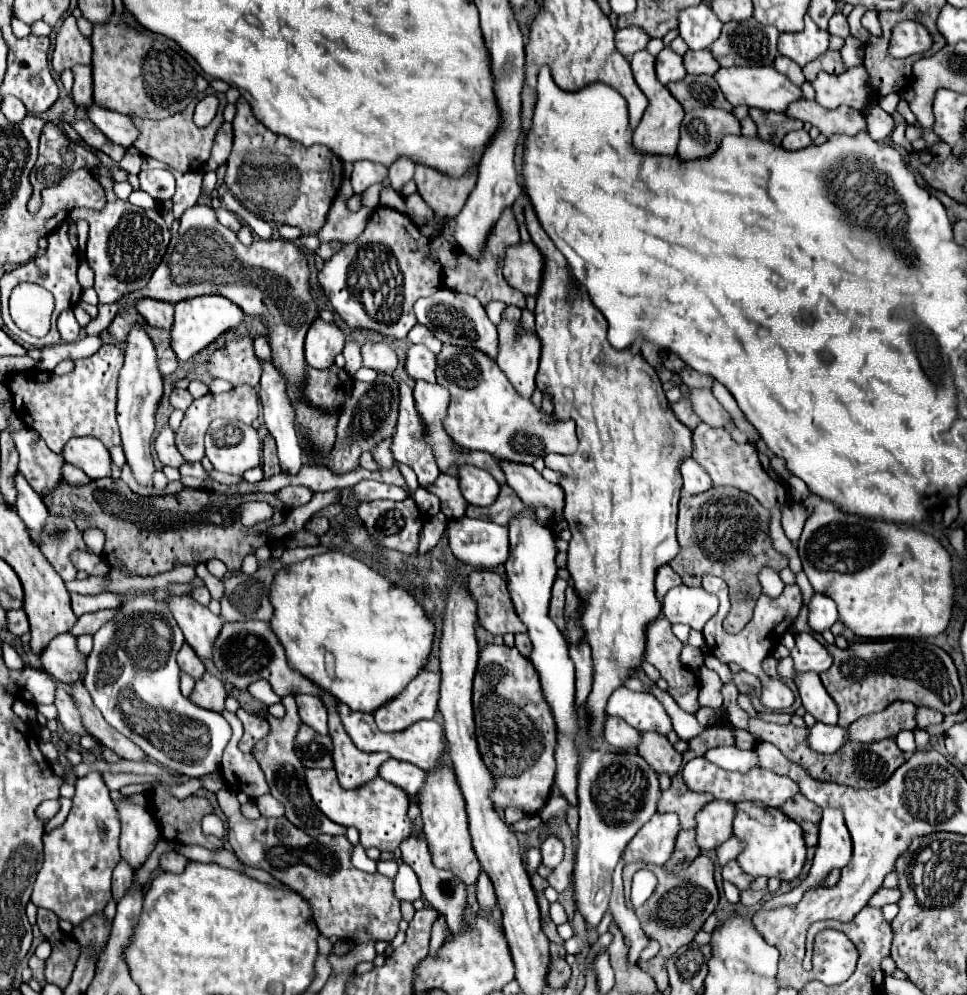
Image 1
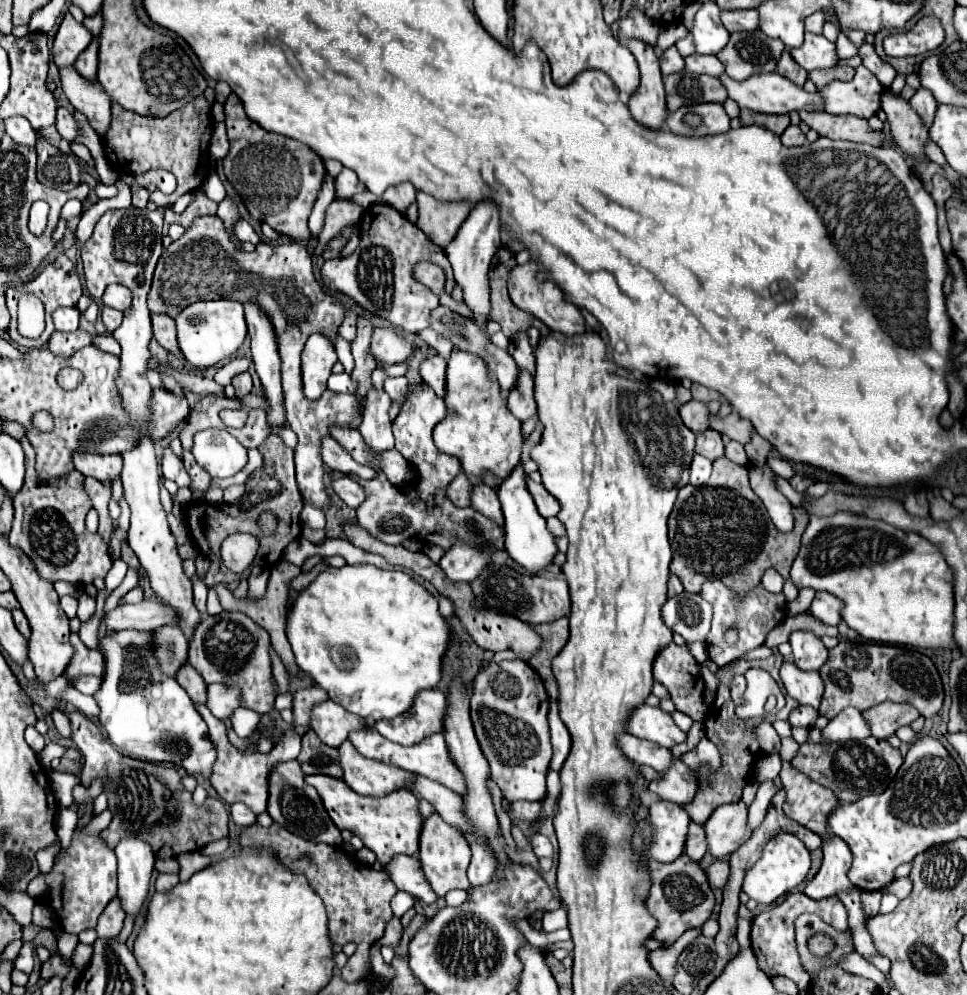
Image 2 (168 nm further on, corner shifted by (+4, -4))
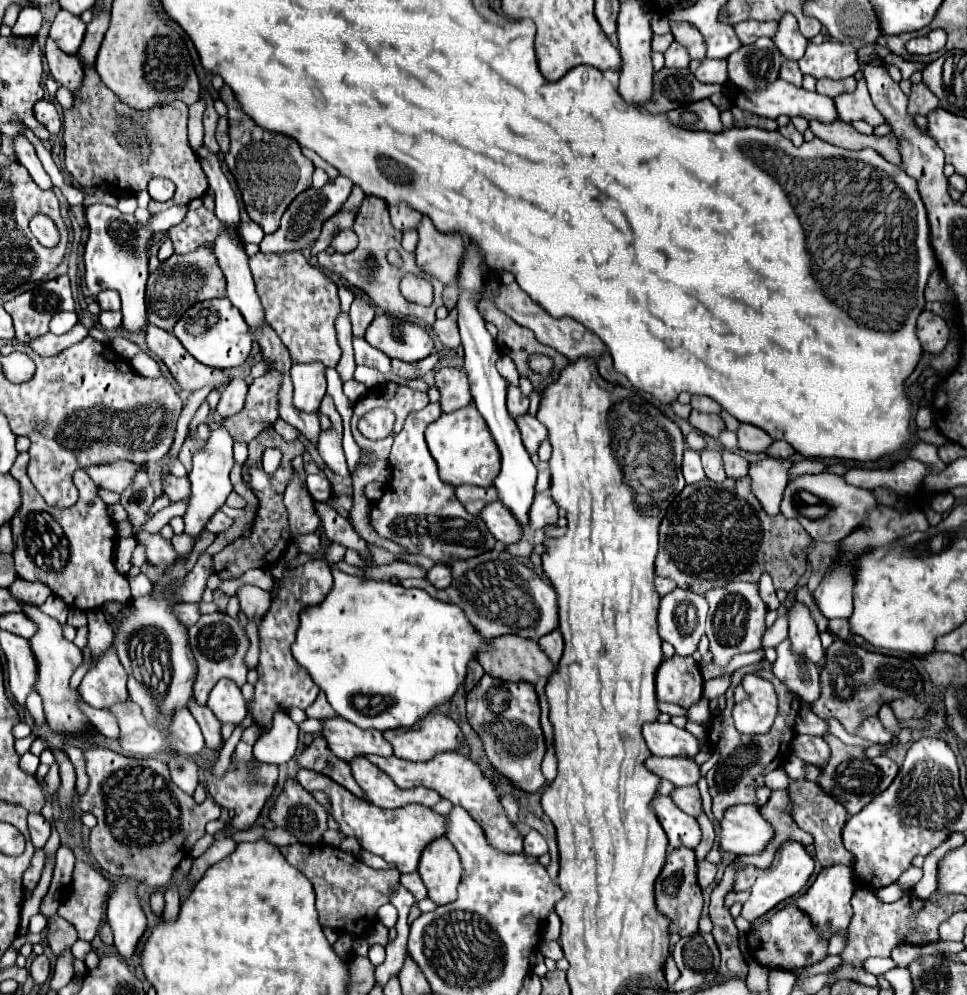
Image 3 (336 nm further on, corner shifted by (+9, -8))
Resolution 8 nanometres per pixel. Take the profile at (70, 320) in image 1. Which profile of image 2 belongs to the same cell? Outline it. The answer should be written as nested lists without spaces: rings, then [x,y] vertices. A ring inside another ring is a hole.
[[[61,308],[53,314],[55,330],[59,332],[75,332],[79,326],[79,310],[77,308]]]

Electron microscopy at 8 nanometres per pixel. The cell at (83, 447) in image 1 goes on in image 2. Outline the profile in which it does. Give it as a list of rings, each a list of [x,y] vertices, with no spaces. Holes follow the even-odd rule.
[[[75,452],[73,464],[83,476],[91,476],[95,480],[113,480],[119,476],[121,470],[121,456],[119,454],[91,454],[91,452]]]

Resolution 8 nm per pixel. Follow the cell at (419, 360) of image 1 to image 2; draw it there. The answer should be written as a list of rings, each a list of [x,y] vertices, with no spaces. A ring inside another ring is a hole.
[[[441,356],[425,358],[419,366],[421,380],[427,386],[431,386],[439,396],[445,396],[445,368],[447,368],[447,362]]]

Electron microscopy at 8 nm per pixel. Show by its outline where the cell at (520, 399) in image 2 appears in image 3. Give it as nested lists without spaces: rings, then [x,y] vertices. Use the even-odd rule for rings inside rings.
[[[526,414],[526,418],[516,418],[516,424],[522,432],[522,442],[524,442],[524,448],[528,450],[528,454],[536,454],[538,452],[538,446],[542,440],[548,438],[548,430],[538,422],[538,418]]]

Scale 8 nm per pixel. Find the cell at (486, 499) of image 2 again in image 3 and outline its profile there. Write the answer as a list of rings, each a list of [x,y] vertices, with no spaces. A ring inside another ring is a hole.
[[[492,502],[490,506],[486,506],[486,510],[482,510],[480,518],[492,530],[494,538],[506,546],[518,542],[524,536],[522,526],[514,518],[514,514],[506,506],[502,506],[502,502]]]

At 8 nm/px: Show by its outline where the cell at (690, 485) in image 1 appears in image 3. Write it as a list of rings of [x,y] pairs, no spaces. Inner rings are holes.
[[[686,450],[684,452],[684,462],[682,462],[682,474],[686,478],[686,484],[696,484],[706,478],[702,464],[700,464],[700,452],[696,450]]]

